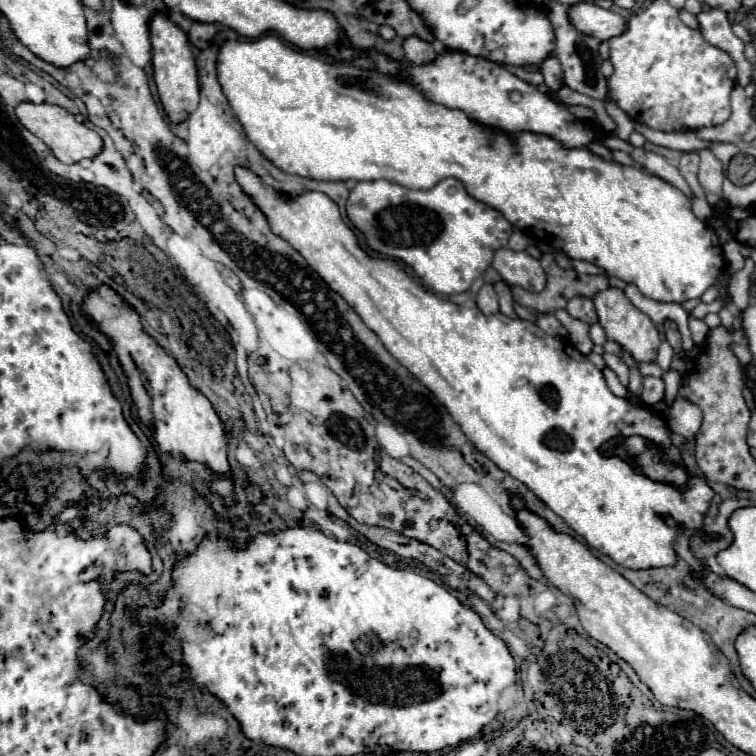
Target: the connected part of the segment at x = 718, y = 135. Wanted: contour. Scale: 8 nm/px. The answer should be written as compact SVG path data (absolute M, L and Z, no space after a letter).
M739 84L731 92L731 110L733 112L727 122L723 122L721 126L695 130L695 134L707 142L737 142L737 140L741 140L741 136L753 124L753 116L751 116L751 104L747 102L743 86L739 86Z

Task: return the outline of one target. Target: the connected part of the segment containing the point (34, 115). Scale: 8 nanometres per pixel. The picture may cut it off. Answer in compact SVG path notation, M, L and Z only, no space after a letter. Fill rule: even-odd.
M23 102L21 106L17 106L15 112L17 112L19 122L29 132L33 132L37 138L41 138L51 148L51 152L57 156L57 160L61 160L63 164L75 164L75 162L81 162L85 158L91 160L103 150L103 138L95 130L91 130L85 124L77 122L77 118L61 106Z

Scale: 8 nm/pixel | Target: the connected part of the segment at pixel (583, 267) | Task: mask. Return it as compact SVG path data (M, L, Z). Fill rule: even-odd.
M571 259L571 263L572 263L574 270L576 270L579 273L592 274L592 275L604 273L603 269L586 261Z

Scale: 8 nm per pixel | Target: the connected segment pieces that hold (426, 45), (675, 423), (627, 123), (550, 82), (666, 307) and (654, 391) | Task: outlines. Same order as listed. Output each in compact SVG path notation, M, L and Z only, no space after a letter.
M409 36L403 42L403 50L405 50L405 58L413 64L425 64L431 62L437 54L431 46L431 42L419 38L419 36Z
M677 396L671 410L669 410L667 420L669 420L667 422L669 428L675 434L681 434L683 438L693 438L697 434L697 430L701 428L703 414L701 414L699 406L695 406L693 402L689 402L683 396Z
M607 96L605 98L605 110L607 110L607 114L615 120L615 124L617 124L617 128L615 128L615 136L619 136L621 140L629 140L629 134L635 130L635 122Z
M555 56L547 58L543 64L541 64L541 74L545 76L545 84L557 92L561 86L563 86L563 70L561 70L561 64L557 62Z
M627 284L625 288L625 294L627 298L641 310L645 312L655 324L661 324L665 320L675 320L677 326L679 326L679 332L683 336L683 350L687 356L691 356L691 350L693 350L693 340L691 340L691 332L687 328L687 320L689 320L689 314L679 306L679 304L665 304L665 302L657 302L657 300L651 300L647 296L643 296L637 286L633 284Z
M647 376L643 380L643 394L641 394L641 398L643 398L645 404L653 406L653 404L657 404L657 400L663 400L663 390L665 390L665 384L663 384L661 378Z

